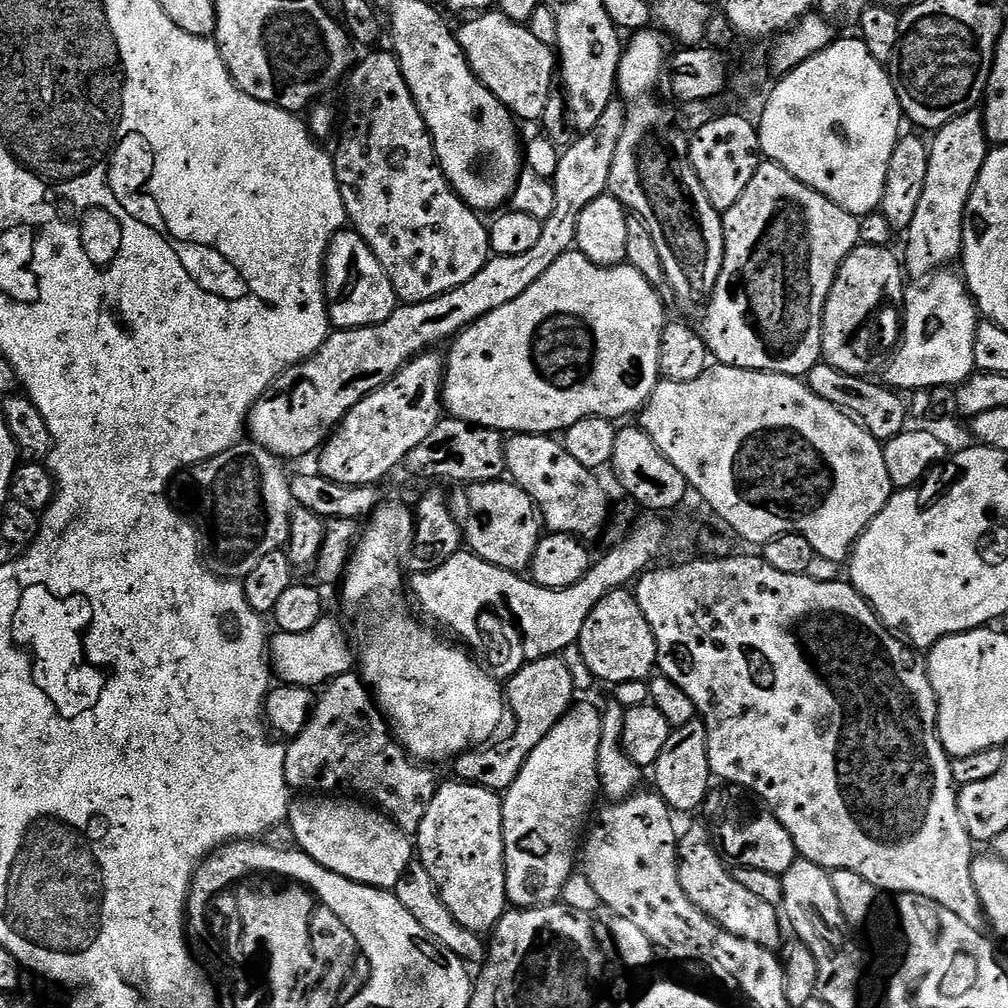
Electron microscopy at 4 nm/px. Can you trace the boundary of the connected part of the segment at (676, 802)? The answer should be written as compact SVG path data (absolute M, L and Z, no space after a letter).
M697 718L686 722L686 726L672 729L670 738L666 738L666 746L662 746L662 754L658 754L655 772L655 791L660 793L673 813L703 809L710 791L708 783L714 780L708 757L708 731L703 719Z

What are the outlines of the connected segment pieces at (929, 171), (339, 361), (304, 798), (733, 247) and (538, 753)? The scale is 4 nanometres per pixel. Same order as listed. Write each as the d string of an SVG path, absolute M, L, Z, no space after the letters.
M983 111L958 114L946 126L935 129L928 145L930 166L926 169L926 187L914 214L914 222L906 230L908 245L902 251L902 264L907 275L924 278L943 269L951 260L959 261L964 250L964 211L968 208L974 182L986 162L990 141L984 129Z
M612 99L610 106L606 106L602 118L598 118L594 130L577 135L572 143L567 145L560 152L560 161L556 175L552 177L551 182L554 186L554 214L542 222L542 235L538 238L532 249L525 250L522 254L513 256L493 255L470 278L470 282L462 282L454 290L442 294L438 298L430 298L426 302L417 304L401 303L386 318L386 322L381 324L371 324L365 328L345 328L336 330L329 335L326 341L315 354L308 360L303 360L301 364L296 364L292 368L287 368L272 385L264 391L262 398L248 412L248 421L246 423L246 432L255 443L261 444L266 450L270 450L275 456L289 458L288 456L304 456L307 452L315 453L328 439L330 433L336 425L344 419L344 415L353 408L364 396L370 395L374 390L378 390L398 370L408 361L412 360L421 352L429 351L433 346L440 346L444 339L455 337L461 330L467 328L478 318L498 310L498 306L506 306L506 302L514 302L518 294L526 294L562 254L573 251L578 234L578 218L582 218L582 210L594 202L594 198L605 195L608 192L608 183L610 182L610 166L614 166L614 150L618 138L622 134L624 125L624 108L619 99Z
M304 794L299 797L301 800L293 799L288 809L287 827L292 827L292 832L296 835L299 851L307 854L314 862L318 862L323 868L328 868L334 874L344 876L348 880L355 880L357 884L366 884L370 888L378 888L381 890L395 889L398 878L402 878L402 874L406 870L406 866L413 863L414 860L414 844L411 839L403 832L400 827L394 823L383 811L377 810L375 807L367 806L363 808L360 803L352 798L333 798L328 794Z
M761 162L754 178L750 178L750 186L742 190L742 198L730 206L730 210L723 213L724 221L724 261L718 282L714 286L704 312L704 328L702 335L708 344L709 353L719 363L729 364L732 368L745 368L751 372L777 372L783 376L807 377L808 371L822 360L822 318L826 298L830 294L830 286L834 286L834 278L842 266L842 262L849 256L856 245L860 243L860 221L851 216L842 206L830 202L822 194L818 194L810 186L798 182L794 174L790 174L782 166L771 162Z
M581 702L573 703L572 709L560 719L558 726L554 726L554 730L550 730L550 734L546 734L546 738L542 738L542 742L538 742L538 746L534 746L530 758L526 758L526 762L520 767L518 778L502 796L504 801L504 865L506 866L506 890L508 891L509 905L518 908L537 908L543 904L557 903L557 901L561 899L567 880L574 873L572 863L574 863L575 860L577 863L578 845L581 843L582 837L586 832L586 825L593 815L592 803L595 802L596 796L598 800L598 793L600 792L600 779L598 778L598 742L602 738L601 709L599 707L595 708L592 704L580 703Z

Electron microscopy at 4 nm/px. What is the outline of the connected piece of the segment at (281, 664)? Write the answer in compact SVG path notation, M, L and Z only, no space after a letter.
M325 614L311 630L306 630L303 634L277 631L270 640L270 667L279 679L281 676L284 684L316 690L334 678L353 671L354 648L349 633L348 636L344 633L343 626L332 614Z

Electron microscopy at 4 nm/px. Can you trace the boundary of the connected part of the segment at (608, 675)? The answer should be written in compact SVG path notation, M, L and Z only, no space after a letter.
M627 587L608 592L606 598L590 610L590 618L586 618L586 626L582 626L579 648L585 666L609 686L648 680L657 667L654 630L650 630L650 622L646 622L642 606L638 606L635 595Z

